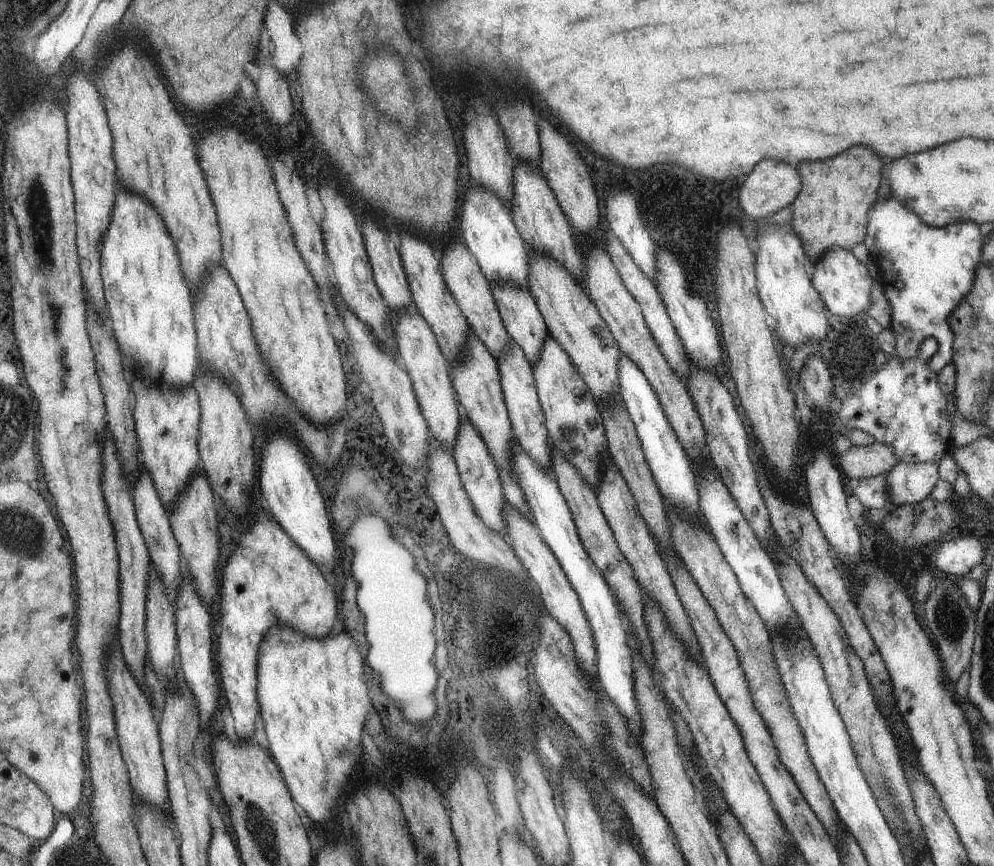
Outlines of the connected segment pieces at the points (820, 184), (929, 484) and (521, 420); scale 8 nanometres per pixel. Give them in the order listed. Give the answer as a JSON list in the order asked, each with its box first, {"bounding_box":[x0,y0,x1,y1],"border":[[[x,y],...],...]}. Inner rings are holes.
[{"bounding_box":[789,146,880,262],"border":[[[852,146],[852,150],[846,150],[844,154],[824,162],[800,164],[804,186],[792,203],[789,228],[796,230],[799,238],[804,238],[804,246],[812,262],[818,262],[834,246],[851,251],[866,240],[871,208],[878,201],[880,168],[880,158],[864,146]]]},{"bounding_box":[883,462,939,507],"border":[[[906,462],[898,463],[888,474],[883,474],[887,479],[888,491],[891,492],[891,504],[894,507],[900,505],[918,504],[925,498],[931,496],[932,489],[938,480],[939,464],[936,462],[922,462],[916,464],[906,464]]]},{"bounding_box":[499,340,550,467],"border":[[[514,340],[508,342],[508,347],[499,357],[499,368],[502,374],[503,395],[506,399],[507,410],[510,412],[511,426],[514,428],[515,438],[523,444],[528,451],[543,464],[550,467],[550,446],[548,446],[548,433],[546,415],[543,405],[539,401],[539,391],[535,383],[534,367],[531,365],[523,348]]]}]

